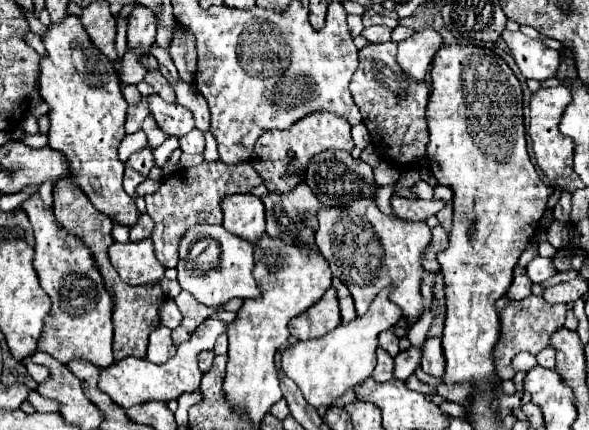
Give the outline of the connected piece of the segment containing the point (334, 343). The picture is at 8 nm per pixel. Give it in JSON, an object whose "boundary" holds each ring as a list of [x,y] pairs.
{"boundary":[[[381,290],[377,298],[371,302],[365,316],[355,318],[349,324],[337,326],[333,332],[309,340],[297,342],[289,346],[281,356],[281,366],[285,374],[299,386],[309,406],[315,410],[327,410],[337,398],[341,398],[347,390],[359,386],[373,372],[373,358],[377,350],[377,336],[381,330],[389,330],[401,318],[401,310],[389,300],[389,290]]]}

